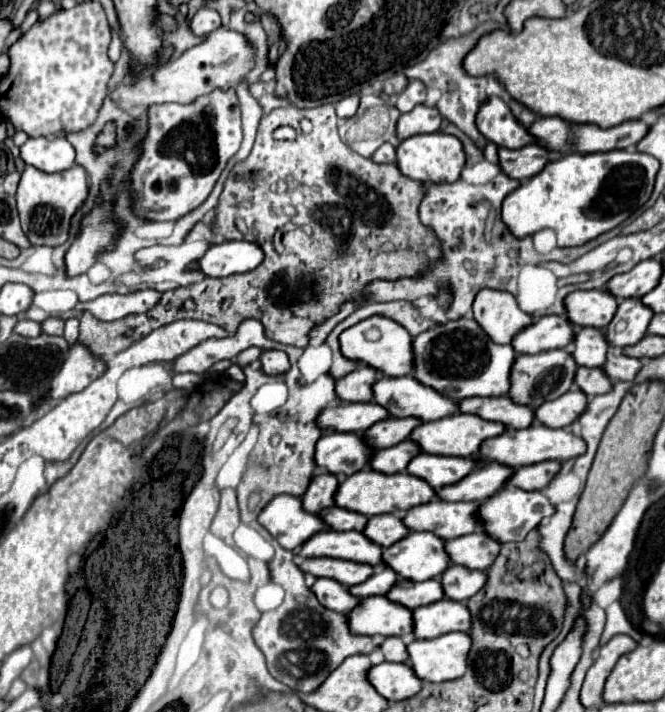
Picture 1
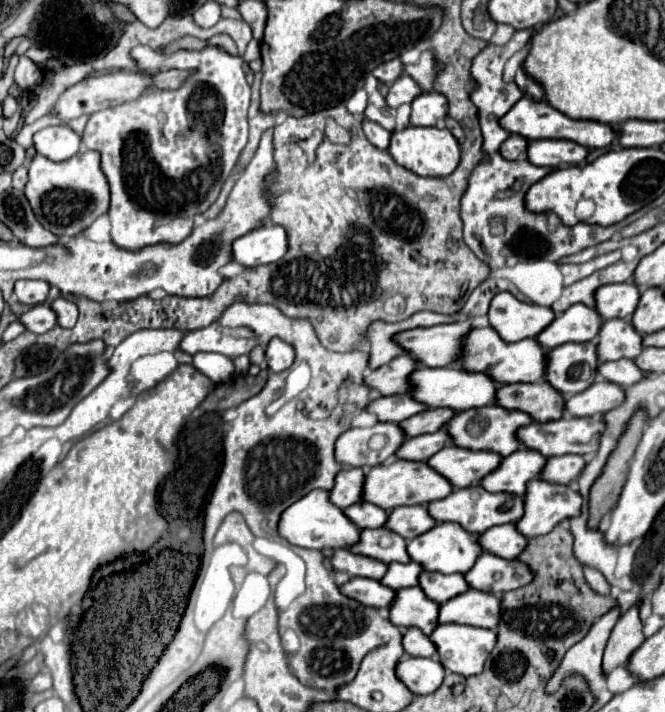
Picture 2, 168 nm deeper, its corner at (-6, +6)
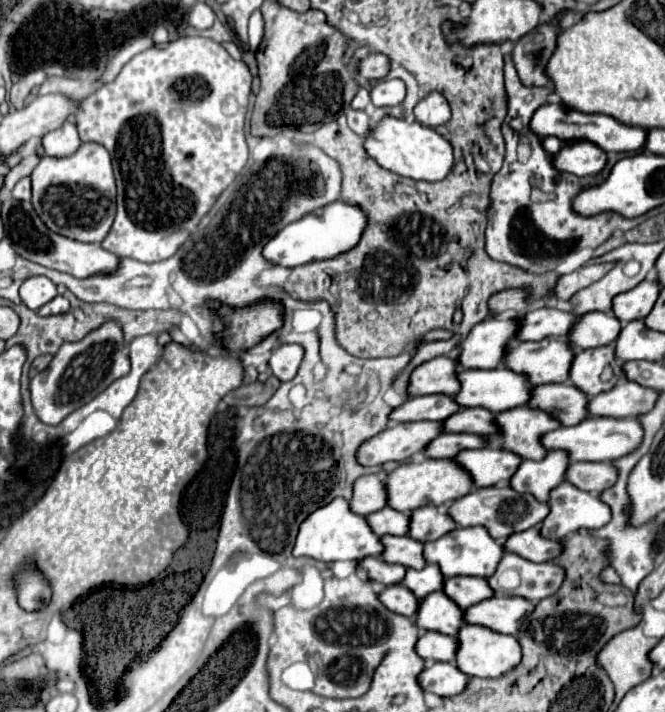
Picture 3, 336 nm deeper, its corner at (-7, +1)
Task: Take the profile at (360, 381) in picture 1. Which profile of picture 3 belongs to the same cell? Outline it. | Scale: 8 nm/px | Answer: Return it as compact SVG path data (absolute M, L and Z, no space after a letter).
M436 357L420 365L410 379L410 395L456 395L460 391L460 381L456 377L458 361L452 357Z

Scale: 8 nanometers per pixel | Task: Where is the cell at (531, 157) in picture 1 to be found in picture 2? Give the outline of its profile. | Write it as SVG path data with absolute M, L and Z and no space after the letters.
M529 140L527 160L543 168L563 168L581 164L589 154L587 148L571 140Z

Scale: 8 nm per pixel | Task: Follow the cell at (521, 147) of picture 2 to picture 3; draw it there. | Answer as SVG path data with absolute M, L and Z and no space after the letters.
M546 137L546 139L542 139L542 145L544 145L544 149L548 151L548 153L552 153L552 155L556 155L564 145L570 145L572 141L560 141L558 137Z

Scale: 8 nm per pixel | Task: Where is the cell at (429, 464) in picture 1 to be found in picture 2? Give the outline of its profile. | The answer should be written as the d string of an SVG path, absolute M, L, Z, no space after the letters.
M447 444L441 448L435 456L427 460L427 464L445 476L453 486L467 488L481 482L483 476L487 476L491 470L495 470L501 462L501 456L487 450L467 450L457 448L453 444Z

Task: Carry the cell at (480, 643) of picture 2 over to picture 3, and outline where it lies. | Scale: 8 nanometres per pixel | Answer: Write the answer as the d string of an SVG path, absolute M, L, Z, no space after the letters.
M466 625L458 633L460 649L456 655L458 669L472 677L502 677L520 665L520 641L516 635L502 635L482 625Z

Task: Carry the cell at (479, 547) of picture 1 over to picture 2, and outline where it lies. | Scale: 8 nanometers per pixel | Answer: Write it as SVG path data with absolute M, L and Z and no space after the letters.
M501 524L489 528L487 532L483 532L483 536L477 536L477 540L479 544L483 544L485 552L503 558L515 558L527 544L527 538L521 532L517 532L515 524Z

